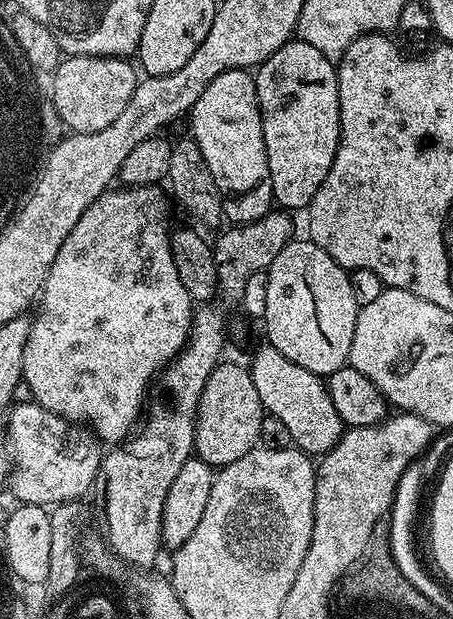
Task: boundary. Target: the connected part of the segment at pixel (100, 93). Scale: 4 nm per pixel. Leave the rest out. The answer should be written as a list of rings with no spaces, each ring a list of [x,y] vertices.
[[[67,56],[60,59],[51,80],[49,99],[72,133],[105,130],[129,106],[137,83],[136,65],[122,56]]]

